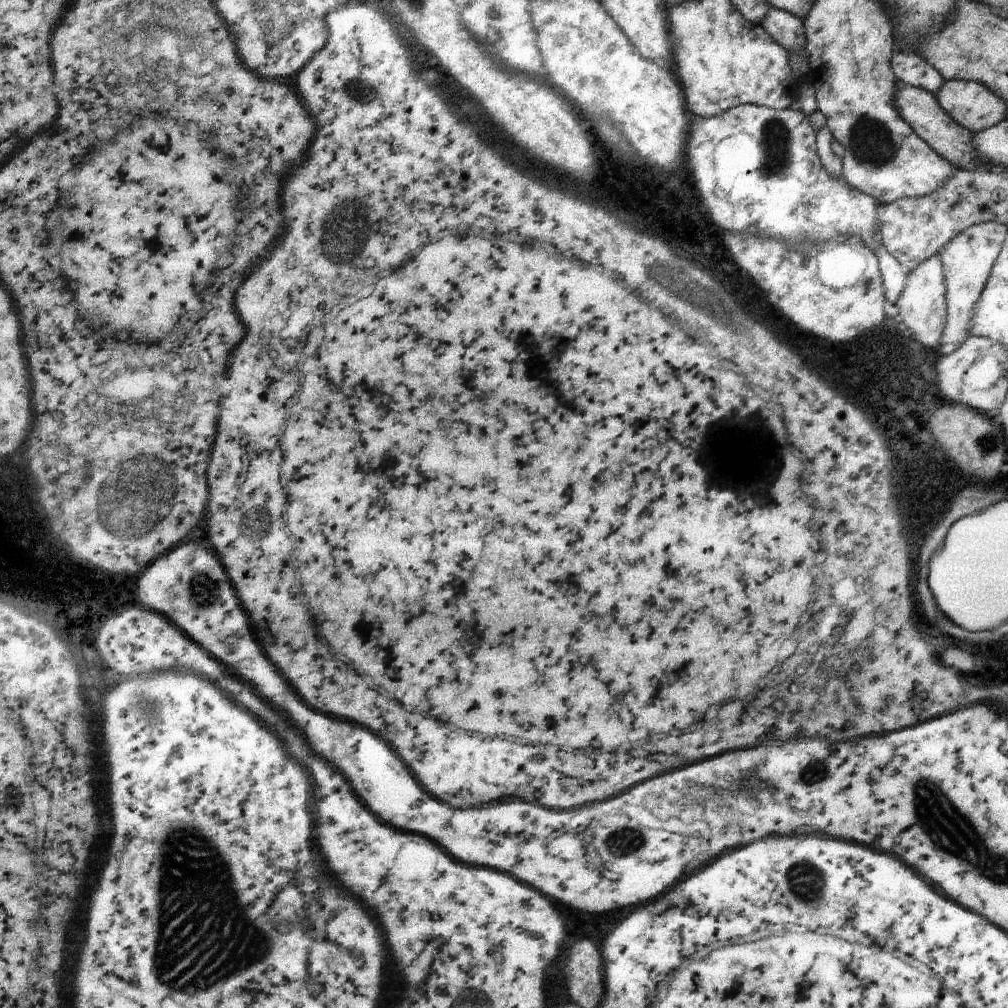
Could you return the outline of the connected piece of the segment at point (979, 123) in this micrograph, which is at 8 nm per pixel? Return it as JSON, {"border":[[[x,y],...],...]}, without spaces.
{"border":[[[944,81],[934,96],[942,110],[971,133],[989,129],[1006,119],[1006,103],[976,81]]]}

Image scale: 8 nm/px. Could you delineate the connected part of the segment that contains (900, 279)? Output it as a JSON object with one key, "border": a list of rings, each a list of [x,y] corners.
{"border":[[[884,245],[875,254],[883,278],[887,300],[896,304],[907,283],[909,270],[904,268],[887,250]]]}

